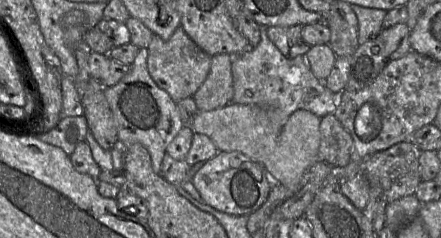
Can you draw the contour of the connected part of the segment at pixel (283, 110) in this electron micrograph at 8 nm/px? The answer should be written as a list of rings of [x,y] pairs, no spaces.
[[[262,28],[259,43],[251,50],[232,56],[233,97],[232,102],[252,104],[266,108],[272,124],[278,128],[285,125],[293,112],[304,109],[324,117],[334,114],[339,93],[330,91],[311,71],[305,55],[287,58],[269,39]]]

